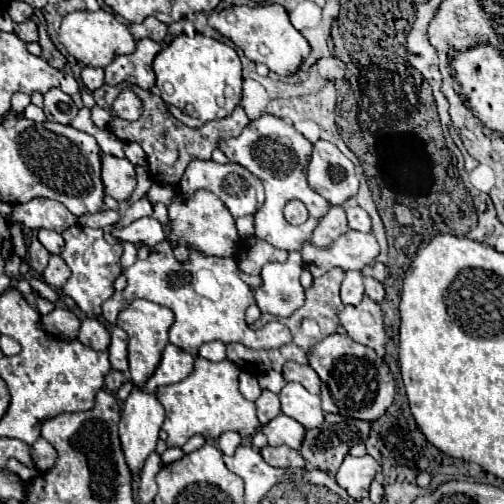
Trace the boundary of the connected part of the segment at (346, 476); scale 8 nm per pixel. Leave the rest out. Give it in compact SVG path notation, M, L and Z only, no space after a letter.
M346 456L334 478L354 500L362 500L368 496L370 482L376 472L380 472L380 464L372 456Z

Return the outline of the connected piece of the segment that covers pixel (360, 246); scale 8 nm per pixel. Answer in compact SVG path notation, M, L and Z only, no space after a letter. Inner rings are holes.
M348 230L330 248L314 248L310 242L302 248L304 268L310 270L314 278L324 276L332 268L342 270L362 270L372 264L378 256L378 242L372 234Z

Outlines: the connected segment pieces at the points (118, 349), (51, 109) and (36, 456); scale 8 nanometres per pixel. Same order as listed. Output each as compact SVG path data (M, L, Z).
M120 326L112 328L112 342L108 352L110 352L112 368L120 372L128 372L128 334Z
M52 88L44 94L44 114L50 122L70 124L78 114L78 106L68 94L64 94L58 88Z
M38 438L30 450L30 456L34 460L34 468L40 472L46 472L56 460L56 450L44 438Z

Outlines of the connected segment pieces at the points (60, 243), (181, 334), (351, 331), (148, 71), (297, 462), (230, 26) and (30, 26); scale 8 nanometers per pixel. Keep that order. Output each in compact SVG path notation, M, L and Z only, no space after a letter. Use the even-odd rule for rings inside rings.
M42 228L42 230L38 232L38 240L40 240L42 246L44 246L48 252L52 252L52 254L60 254L62 248L64 248L64 238L62 238L62 234L58 234L56 230L46 230L46 228Z
M164 240L154 248L150 246L138 248L138 258L126 270L126 280L128 280L128 286L122 292L114 292L102 304L102 316L110 324L116 324L120 312L126 310L134 300L148 300L148 302L166 306L174 312L174 324L168 330L170 342L180 346L182 350L188 350L192 356L196 354L200 344L214 342L214 340L220 340L224 344L240 342L255 350L280 348L292 340L290 330L282 322L268 322L260 330L252 330L247 326L244 312L250 304L254 304L252 288L244 280L240 280L238 264L232 258L202 256L200 252L190 250L190 256L184 262L178 262L170 244ZM200 274L212 276L218 282L218 298L206 298L196 292L194 284Z
M364 296L358 306L346 306L340 312L340 324L352 340L370 346L376 350L376 354L384 356L386 334L382 324L382 310L368 296Z
M148 38L140 40L136 44L134 54L120 56L120 58L116 58L112 64L108 64L104 68L106 84L118 86L122 82L128 82L128 84L140 86L142 90L152 90L154 84L156 84L152 62L154 62L156 54L160 52L160 48L162 46L158 42L152 42Z
M264 446L260 454L270 466L276 466L276 468L304 468L306 466L302 454L288 446L276 446L276 448Z
M264 4L264 6L230 6L222 12L212 12L208 16L208 24L222 32L226 38L230 38L238 48L244 50L244 54L252 62L266 64L272 72L286 76L294 74L302 60L308 56L310 46L304 40L304 36L290 24L286 10L280 4Z
M26 20L22 24L18 24L18 32L16 32L24 42L38 42L38 28L32 20Z

